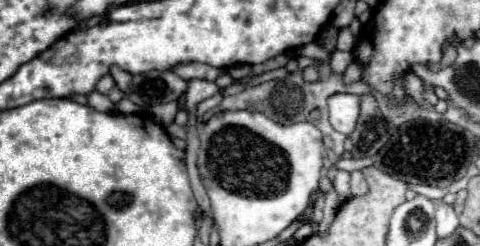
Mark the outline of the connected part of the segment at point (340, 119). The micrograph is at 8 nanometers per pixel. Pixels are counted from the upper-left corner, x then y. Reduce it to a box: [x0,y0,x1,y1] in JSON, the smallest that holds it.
[329,94,359,134]

